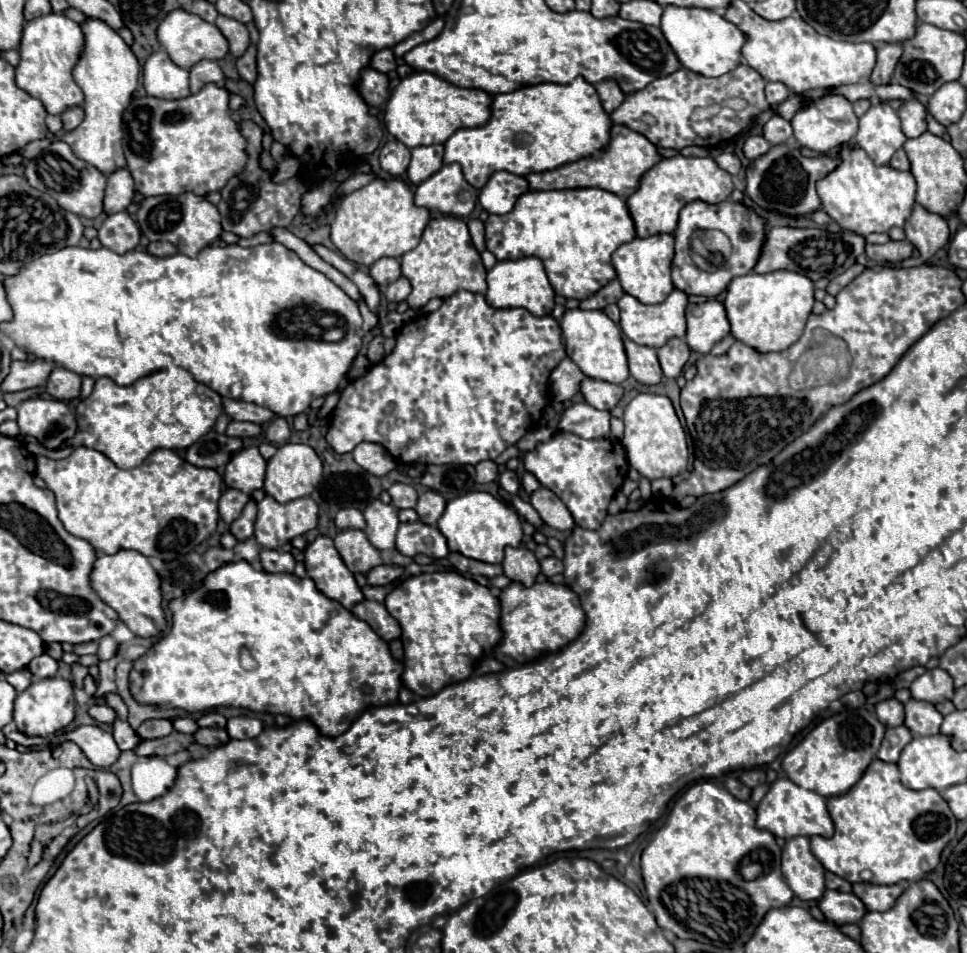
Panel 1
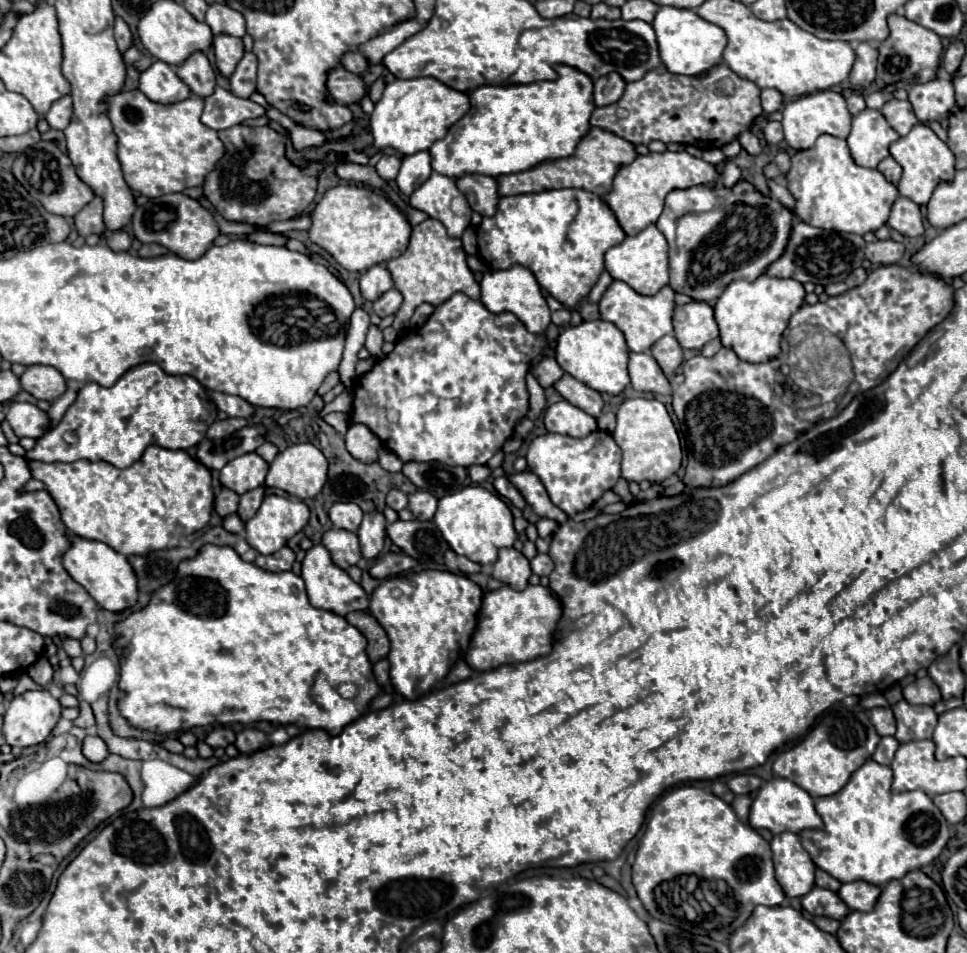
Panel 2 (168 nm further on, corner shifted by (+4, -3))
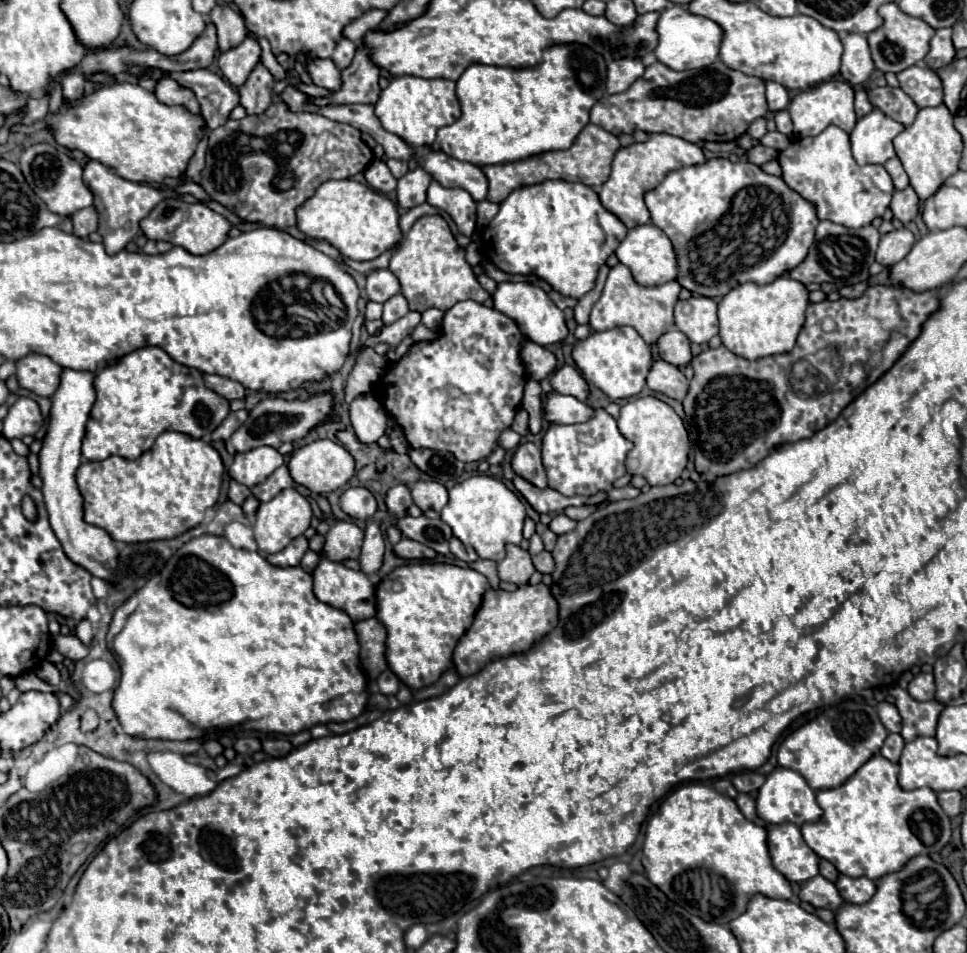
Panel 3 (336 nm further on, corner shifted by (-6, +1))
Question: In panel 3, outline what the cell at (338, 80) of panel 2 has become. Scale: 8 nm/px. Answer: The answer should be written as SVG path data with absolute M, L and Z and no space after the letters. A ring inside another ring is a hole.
M314 60L308 62L306 70L310 72L316 86L328 88L328 90L340 90L342 86L342 72L332 60Z

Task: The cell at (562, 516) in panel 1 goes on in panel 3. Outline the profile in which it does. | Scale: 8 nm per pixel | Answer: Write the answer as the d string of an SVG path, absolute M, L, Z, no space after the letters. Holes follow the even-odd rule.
M524 442L518 446L514 460L512 460L512 468L518 476L522 476L524 480L528 480L534 486L538 486L538 488L548 486L546 470L544 470L542 458L540 458L540 448L534 446L532 442Z

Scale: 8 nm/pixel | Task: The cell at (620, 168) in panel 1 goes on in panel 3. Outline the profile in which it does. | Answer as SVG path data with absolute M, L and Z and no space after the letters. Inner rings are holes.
M588 124L576 138L576 142L572 144L572 148L568 150L558 150L558 152L544 152L538 156L532 156L528 160L520 160L520 162L510 162L510 164L496 164L496 166L484 166L484 174L488 176L490 182L490 192L488 192L488 200L500 204L512 190L520 188L520 186L530 186L530 184L540 184L546 180L566 180L566 182L582 182L586 186L594 186L600 188L608 176L610 176L610 168L612 168L612 158L614 154L620 150L620 140L610 134L608 130L602 130L600 126Z

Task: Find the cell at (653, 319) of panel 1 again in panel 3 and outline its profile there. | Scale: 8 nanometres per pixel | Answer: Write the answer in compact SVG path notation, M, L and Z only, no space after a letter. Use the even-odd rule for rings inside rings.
M618 264L614 268L610 268L606 286L602 290L600 300L594 304L592 314L590 314L590 328L592 330L610 330L616 326L632 326L644 340L646 344L654 346L658 342L658 338L662 334L666 334L670 330L670 326L674 324L674 306L678 302L678 294L680 294L682 286L678 282L666 282L662 286L640 286L634 278L632 272Z

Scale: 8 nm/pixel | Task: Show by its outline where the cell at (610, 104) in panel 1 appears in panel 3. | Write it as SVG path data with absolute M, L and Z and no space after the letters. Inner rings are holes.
M622 58L608 64L608 80L606 80L606 92L608 94L620 94L626 92L634 80L638 80L644 74L644 64L640 60Z

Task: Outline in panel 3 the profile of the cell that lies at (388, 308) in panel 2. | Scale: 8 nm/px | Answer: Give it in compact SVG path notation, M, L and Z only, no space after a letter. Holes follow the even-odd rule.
M396 294L388 302L384 302L384 314L382 314L384 324L392 324L406 314L408 314L408 300L402 294Z

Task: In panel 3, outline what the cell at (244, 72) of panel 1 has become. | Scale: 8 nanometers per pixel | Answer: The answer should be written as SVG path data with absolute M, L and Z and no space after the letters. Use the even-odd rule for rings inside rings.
M260 62L256 68L250 72L248 80L238 86L240 94L240 104L246 108L248 114L262 114L270 104L272 104L272 88L274 88L274 78L270 70Z

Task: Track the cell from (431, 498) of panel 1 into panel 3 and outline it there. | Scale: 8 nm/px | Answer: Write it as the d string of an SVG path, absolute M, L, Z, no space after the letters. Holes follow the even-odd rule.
M416 482L412 486L412 498L422 512L426 510L440 512L448 504L448 492L438 482Z

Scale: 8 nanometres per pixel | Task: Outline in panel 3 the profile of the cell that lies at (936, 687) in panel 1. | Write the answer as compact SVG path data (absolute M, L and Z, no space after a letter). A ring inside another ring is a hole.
M920 672L910 684L908 684L908 694L916 700L934 700L936 698L936 684L934 684L934 674L924 674Z

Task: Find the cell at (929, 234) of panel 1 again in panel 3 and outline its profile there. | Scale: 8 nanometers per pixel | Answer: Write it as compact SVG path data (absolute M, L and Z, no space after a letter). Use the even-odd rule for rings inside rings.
M908 186L906 190L900 190L894 194L892 202L890 202L890 210L894 212L894 218L898 218L900 222L912 222L918 216L918 196L916 192Z

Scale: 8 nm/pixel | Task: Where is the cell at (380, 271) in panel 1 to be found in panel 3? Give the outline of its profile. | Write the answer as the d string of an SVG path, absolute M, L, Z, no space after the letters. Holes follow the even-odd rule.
M374 270L368 274L366 294L374 302L386 302L400 292L400 282L390 270Z

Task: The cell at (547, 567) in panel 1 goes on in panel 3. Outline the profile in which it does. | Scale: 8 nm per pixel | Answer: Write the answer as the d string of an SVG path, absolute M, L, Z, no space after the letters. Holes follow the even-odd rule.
M542 550L542 552L536 554L532 560L534 560L534 566L536 566L538 572L542 572L542 574L552 574L552 572L554 572L556 562L554 562L554 558L552 558L550 552Z

